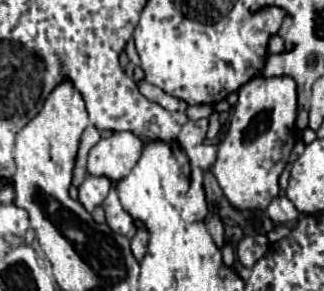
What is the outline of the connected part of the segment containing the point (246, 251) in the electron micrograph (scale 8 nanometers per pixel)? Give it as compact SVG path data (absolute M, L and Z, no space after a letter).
M244 236L236 246L238 262L246 268L254 266L258 258L262 258L268 250L268 238L266 236Z

